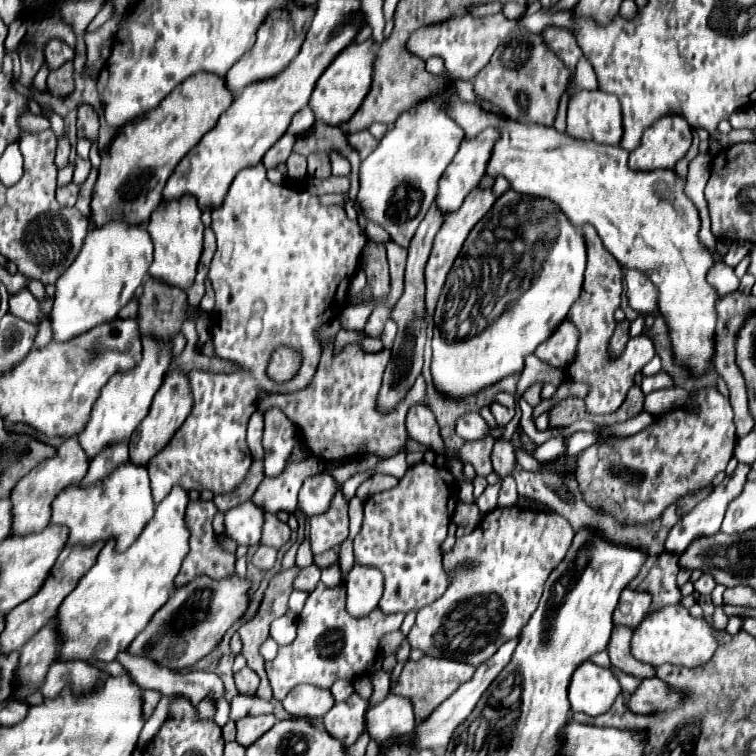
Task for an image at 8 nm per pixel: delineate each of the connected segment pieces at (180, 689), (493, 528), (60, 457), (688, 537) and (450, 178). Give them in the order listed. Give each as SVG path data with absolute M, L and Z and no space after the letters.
M123 651L121 655L117 655L117 661L123 665L123 669L127 671L127 675L143 689L151 689L151 691L157 691L161 693L163 697L171 697L171 695L181 695L181 697L187 697L191 701L193 707L197 707L201 703L201 699L207 699L211 697L213 703L215 703L215 723L219 727L225 727L227 721L229 721L229 701L225 699L225 687L223 687L223 681L211 673L211 671L171 671L163 665L157 665L153 659L147 659L147 657L137 657L137 655L131 655L127 651Z
M521 507L495 509L487 513L473 533L459 537L455 547L443 555L443 569L449 577L449 587L437 601L417 613L417 621L407 635L411 647L421 649L429 657L465 661L473 667L493 657L493 653L505 641L517 637L527 625L529 617L537 609L549 573L561 563L561 559L569 551L573 535L575 531L571 529L569 521L557 513L547 515Z
M77 435L67 439L61 447L57 447L55 457L41 461L41 465L37 465L37 469L33 469L33 473L25 475L15 485L15 489L11 493L13 533L15 535L27 535L31 531L43 531L49 525L49 513L51 513L53 497L57 497L57 493L61 489L65 489L65 485L79 483L85 477L87 469L89 469L89 457L85 457L85 453L81 453L81 447L77 445Z
M737 465L731 477L725 477L721 485L717 485L707 499L703 499L691 513L687 513L669 533L665 549L669 553L683 553L691 541L701 535L713 535L719 531L727 505L741 493L741 487L747 481L749 465Z
M485 129L473 139L465 139L455 155L455 159L445 169L439 181L437 205L445 211L457 211L469 191L479 185L485 177L485 165L489 163L489 153L497 143L497 129Z

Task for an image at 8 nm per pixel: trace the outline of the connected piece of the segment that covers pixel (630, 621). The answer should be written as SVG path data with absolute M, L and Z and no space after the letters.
M627 587L623 589L619 605L613 613L613 625L615 627L625 625L625 627L635 629L643 621L649 607L651 607L651 595L643 591L633 591Z

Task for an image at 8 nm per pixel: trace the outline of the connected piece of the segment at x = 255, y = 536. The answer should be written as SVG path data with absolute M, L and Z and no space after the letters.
M245 501L225 513L227 535L235 539L239 545L259 545L261 529L263 529L265 511L257 507L253 501Z

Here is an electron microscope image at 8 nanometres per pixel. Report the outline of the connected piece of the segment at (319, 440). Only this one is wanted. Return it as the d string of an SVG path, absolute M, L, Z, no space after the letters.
M327 341L319 369L311 385L297 393L267 395L259 403L259 411L265 415L269 409L279 407L299 429L299 437L309 453L325 463L349 459L355 455L375 455L377 459L389 459L405 453L409 439L405 431L405 415L411 405L425 405L425 379L417 377L401 405L395 405L389 415L377 407L377 395L381 389L383 371L389 363L389 351L367 353L357 345L345 345L337 357L333 355L335 341Z

